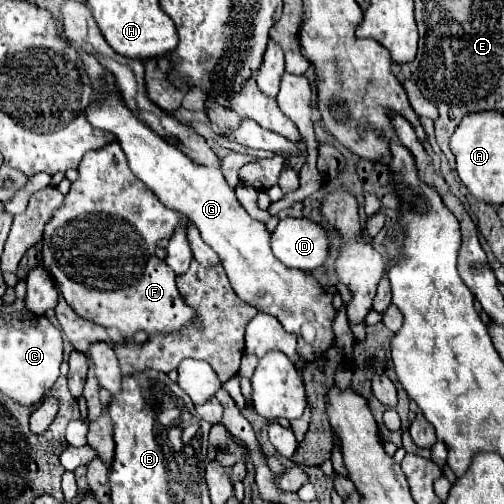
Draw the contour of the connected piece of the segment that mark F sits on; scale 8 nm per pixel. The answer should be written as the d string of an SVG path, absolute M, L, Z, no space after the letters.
M108 142L100 150L92 150L78 166L78 180L65 195L64 206L56 212L56 222L50 220L42 240L42 262L58 284L64 300L86 320L104 328L118 328L130 340L134 332L144 330L148 336L154 332L174 332L194 320L194 310L184 304L178 294L174 272L160 260L154 250L156 242L170 238L174 228L186 226L188 218L176 210L166 208L144 182L140 182L128 168L120 144Z

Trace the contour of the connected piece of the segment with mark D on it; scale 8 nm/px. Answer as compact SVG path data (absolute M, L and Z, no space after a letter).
M282 218L272 232L272 252L288 268L310 272L328 256L324 228L306 218Z

